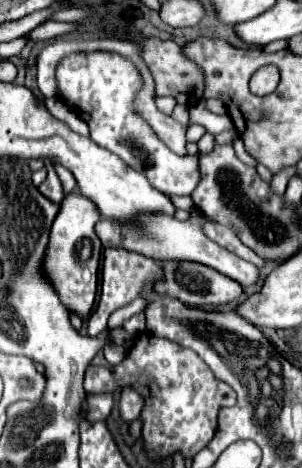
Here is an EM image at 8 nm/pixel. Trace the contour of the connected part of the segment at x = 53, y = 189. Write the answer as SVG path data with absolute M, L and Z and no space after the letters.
M48 164L48 178L38 186L38 190L48 198L48 200L52 200L52 202L62 202L62 198L64 198L64 192L62 192L62 186L60 186L60 178L56 176L56 172L54 172L54 168Z

